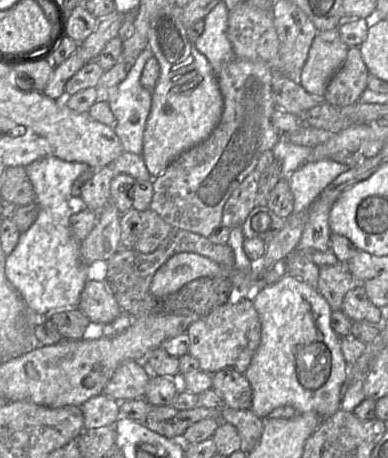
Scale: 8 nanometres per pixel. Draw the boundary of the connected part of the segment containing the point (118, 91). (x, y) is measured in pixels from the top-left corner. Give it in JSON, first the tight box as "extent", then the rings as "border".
{"extent":[101,48,153,155],"border":[[[149,48],[144,49],[138,55],[127,76],[117,86],[109,89],[104,97],[101,97],[106,99],[117,120],[114,132],[121,142],[123,152],[141,155],[143,151],[143,135],[151,109],[152,91],[141,85],[140,77],[145,63],[152,56],[153,54]]]}

